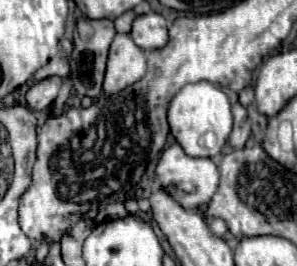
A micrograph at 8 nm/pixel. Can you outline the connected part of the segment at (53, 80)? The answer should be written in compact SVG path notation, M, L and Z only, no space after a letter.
M51 76L45 78L41 82L37 82L35 86L31 86L31 90L27 92L27 104L31 110L45 110L53 104L53 100L57 98L57 92L61 88L61 78L59 76Z

